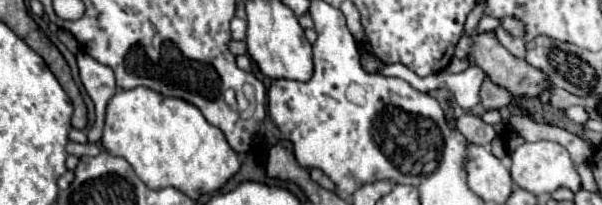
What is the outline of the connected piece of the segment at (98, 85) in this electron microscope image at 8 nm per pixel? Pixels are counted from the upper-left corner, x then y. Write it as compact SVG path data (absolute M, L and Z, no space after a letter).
M77 53L77 65L79 65L79 73L85 85L85 91L89 93L95 106L96 119L93 127L87 133L89 143L95 143L102 137L109 99L117 91L115 73L111 73L107 65L99 65L99 61L95 61L93 57L87 57L87 53Z

